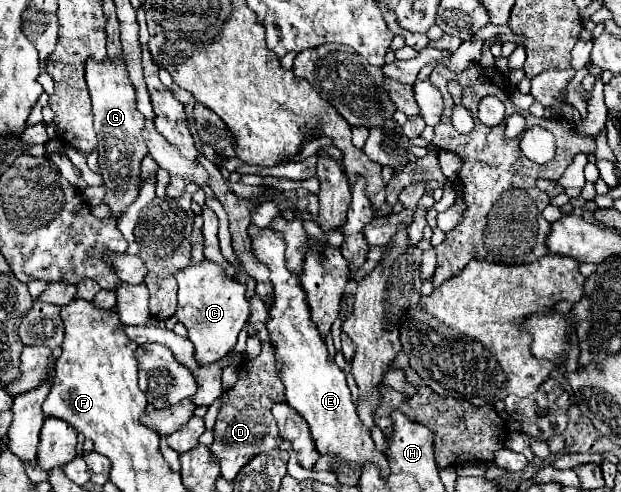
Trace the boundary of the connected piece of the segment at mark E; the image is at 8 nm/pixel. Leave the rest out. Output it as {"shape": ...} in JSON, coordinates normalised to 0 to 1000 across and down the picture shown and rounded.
{"shape":[[[404,455],[398,463],[404,484],[407,516],[436,549],[436,573],[443,585],[443,614],[433,630],[430,671],[440,687],[446,715],[446,736],[452,744],[452,764],[459,780],[462,821],[478,833],[501,870],[501,890],[517,923],[539,923],[549,935],[562,935],[565,947],[585,947],[588,939],[604,939],[617,955],[617,967],[626,959],[623,927],[604,915],[594,870],[581,858],[575,825],[565,809],[565,793],[556,772],[556,756],[530,728],[527,703],[514,683],[510,659],[501,646],[501,626],[494,618],[494,593],[485,581],[481,561],[462,545],[459,524],[459,488],[456,476],[436,459],[417,463]]]}

